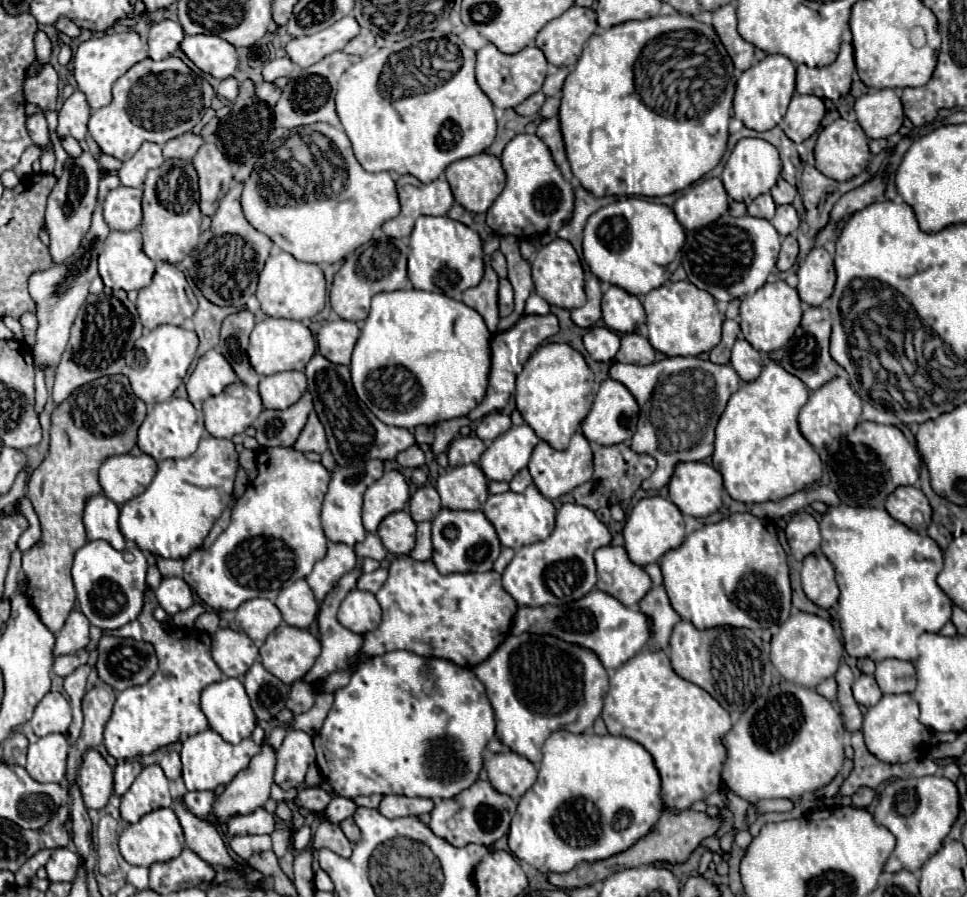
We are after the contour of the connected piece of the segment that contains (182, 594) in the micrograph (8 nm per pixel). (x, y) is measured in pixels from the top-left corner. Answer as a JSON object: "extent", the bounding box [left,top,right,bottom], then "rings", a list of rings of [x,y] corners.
{"extent":[155,577,193,615],"rings":[[[165,577],[155,591],[155,597],[167,615],[175,615],[193,605],[193,593],[181,577]]]}

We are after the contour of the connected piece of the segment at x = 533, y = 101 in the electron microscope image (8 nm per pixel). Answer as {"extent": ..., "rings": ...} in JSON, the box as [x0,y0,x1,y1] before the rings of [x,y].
{"extent":[515,91,545,117],"rings":[[[539,91],[539,93],[531,95],[529,99],[525,99],[521,105],[517,105],[517,107],[515,107],[515,113],[517,113],[517,115],[523,115],[523,117],[527,117],[527,115],[529,115],[529,117],[531,117],[531,115],[537,115],[543,103],[545,103],[545,95]]]}

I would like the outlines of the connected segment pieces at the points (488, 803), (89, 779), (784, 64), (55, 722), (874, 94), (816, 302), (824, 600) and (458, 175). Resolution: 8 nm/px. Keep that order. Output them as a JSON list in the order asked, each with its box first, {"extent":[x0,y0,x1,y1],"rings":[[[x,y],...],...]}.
[{"extent":[429,779,515,847],"rings":[[[477,779],[469,789],[461,791],[459,795],[435,803],[435,809],[431,811],[429,829],[435,835],[453,843],[455,847],[465,847],[467,843],[481,843],[491,847],[497,839],[501,839],[509,831],[511,823],[509,807],[515,807],[509,795],[503,795],[497,789],[493,789],[489,781]]]},{"extent":[79,749,113,809],"rings":[[[89,749],[79,769],[79,789],[87,809],[103,809],[113,793],[113,769],[99,751]]]},{"extent":[733,55,795,131],"rings":[[[767,55],[763,61],[755,63],[737,79],[733,109],[735,117],[753,131],[769,131],[781,123],[787,105],[795,93],[795,67],[785,55]]]},{"extent":[29,691,71,737],"rings":[[[49,691],[39,705],[35,707],[35,713],[29,721],[33,733],[37,737],[49,735],[49,733],[67,733],[71,723],[71,705],[61,693]]]},{"extent":[855,89,903,139],"rings":[[[877,89],[861,95],[855,101],[857,121],[871,139],[885,139],[903,125],[901,99],[893,89]]]},{"extent":[797,247,835,307],"rings":[[[813,247],[799,265],[797,277],[797,293],[801,301],[813,307],[823,305],[825,299],[833,293],[835,285],[835,267],[831,255],[821,247]]]},{"extent":[801,553,839,609],"rings":[[[821,553],[807,555],[801,567],[801,585],[805,595],[819,607],[831,609],[837,605],[839,587],[835,583],[835,571],[829,559]]]},{"extent":[445,153,505,213],"rings":[[[479,153],[451,163],[445,177],[455,201],[471,213],[485,213],[505,187],[501,161],[489,153]]]}]

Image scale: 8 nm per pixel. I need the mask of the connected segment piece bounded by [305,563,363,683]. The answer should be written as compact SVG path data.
M359 563L353 571L349 571L347 575L343 575L343 577L339 579L337 587L335 587L335 589L325 597L325 601L321 603L321 609L319 609L321 655L317 657L317 661L315 661L315 665L311 667L311 671L305 675L305 681L307 681L307 683L319 683L319 681L325 679L329 673L333 673L333 671L343 671L343 669L347 667L349 659L351 659L353 655L357 655L357 651L361 649L363 637L357 635L357 633L353 633L353 631L349 631L349 629L345 629L345 627L337 621L337 617L335 617L335 615L337 615L337 609L339 609L339 605L341 605L341 601L343 601L343 595L347 595L349 591L355 589L355 583L357 583L357 579L361 577L361 573L363 573L363 569L361 569L361 563Z

